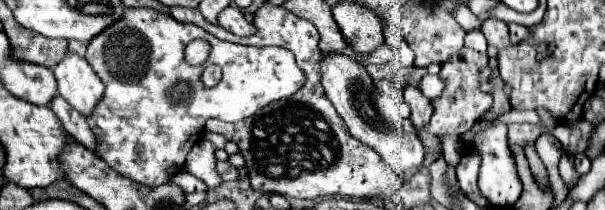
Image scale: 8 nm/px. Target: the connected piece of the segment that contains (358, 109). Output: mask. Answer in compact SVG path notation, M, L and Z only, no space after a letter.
M322 54L320 58L320 82L324 86L326 96L330 98L336 112L346 122L350 134L358 138L362 144L374 148L382 160L404 180L406 172L414 166L420 166L424 160L424 146L418 142L416 130L414 136L404 136L404 132L396 126L388 126L378 118L376 110L376 88L372 84L372 78L368 76L366 68L358 62L352 62L352 58L344 54Z

